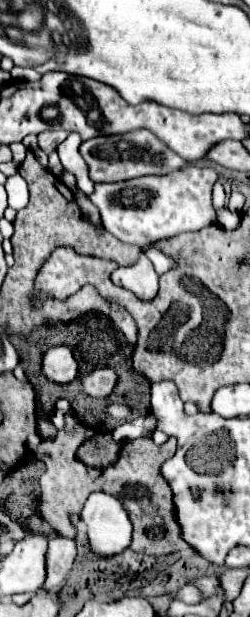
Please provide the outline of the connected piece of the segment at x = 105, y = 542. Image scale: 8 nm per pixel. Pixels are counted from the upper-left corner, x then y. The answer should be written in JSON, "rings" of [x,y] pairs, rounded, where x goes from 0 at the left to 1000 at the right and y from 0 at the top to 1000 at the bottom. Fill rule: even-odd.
{"rings":[[[364,799],[332,828],[356,887],[380,903],[444,903],[524,880],[524,844],[484,812],[436,799]]]}

